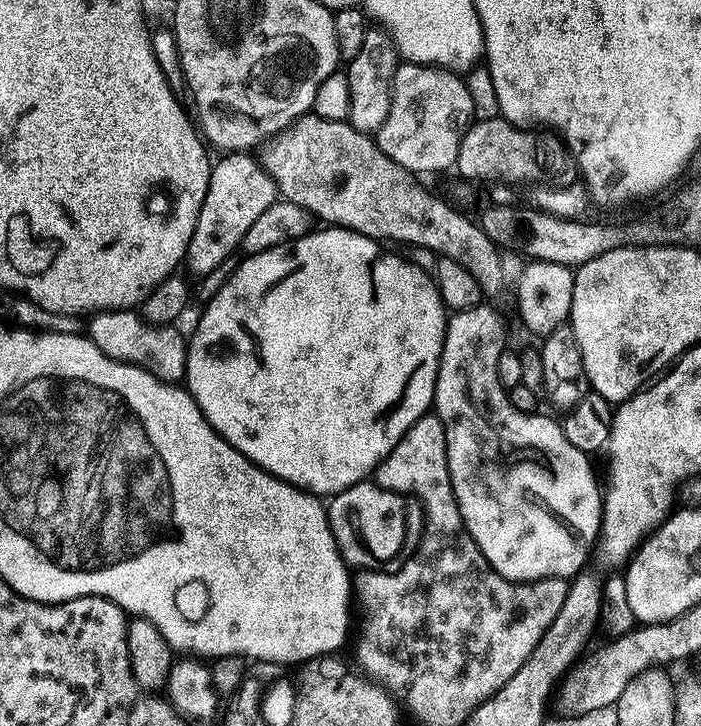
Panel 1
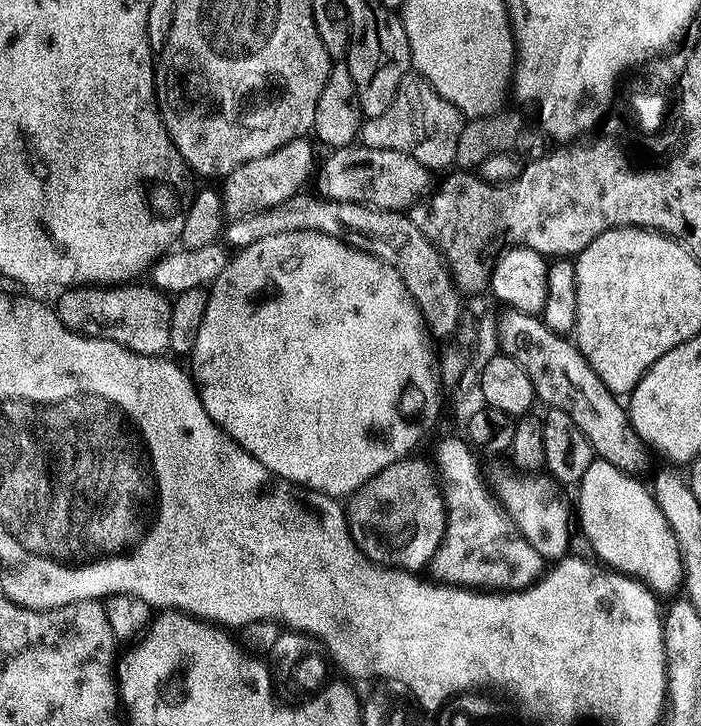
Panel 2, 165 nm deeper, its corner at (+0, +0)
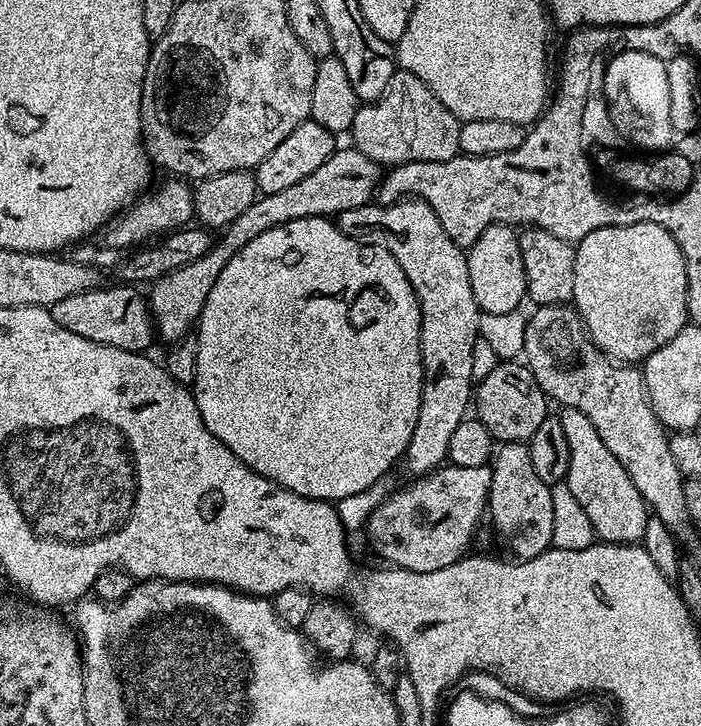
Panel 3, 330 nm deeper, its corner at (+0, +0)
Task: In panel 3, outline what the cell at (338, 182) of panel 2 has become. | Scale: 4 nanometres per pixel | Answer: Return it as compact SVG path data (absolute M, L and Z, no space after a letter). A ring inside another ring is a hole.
M354 146L337 147L335 152L309 174L302 182L294 182L294 186L286 190L278 190L278 194L260 194L234 222L230 222L213 239L210 250L198 258L198 262L190 262L190 266L182 266L152 285L152 293L147 293L146 299L152 309L152 323L157 337L168 342L179 342L193 331L194 325L202 314L202 306L206 306L206 298L210 298L210 290L214 290L214 282L218 282L218 274L222 274L222 266L246 246L258 234L270 230L274 226L282 226L298 218L314 218L315 216L339 217L342 210L354 210L354 206L373 203L382 179L381 165L374 163L366 154L362 154Z

